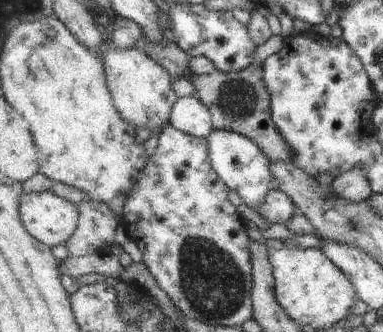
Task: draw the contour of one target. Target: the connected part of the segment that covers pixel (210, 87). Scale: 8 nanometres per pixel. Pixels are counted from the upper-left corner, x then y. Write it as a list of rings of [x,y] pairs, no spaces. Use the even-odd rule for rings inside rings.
[[[272,35],[263,45],[257,45],[255,61],[252,66],[237,73],[225,73],[216,69],[212,74],[199,75],[194,71],[186,71],[186,77],[195,87],[196,97],[206,105],[213,118],[214,129],[243,134],[253,140],[270,161],[286,161],[290,159],[290,148],[273,119],[271,94],[265,83],[264,61],[273,54],[281,52],[285,39]]]

